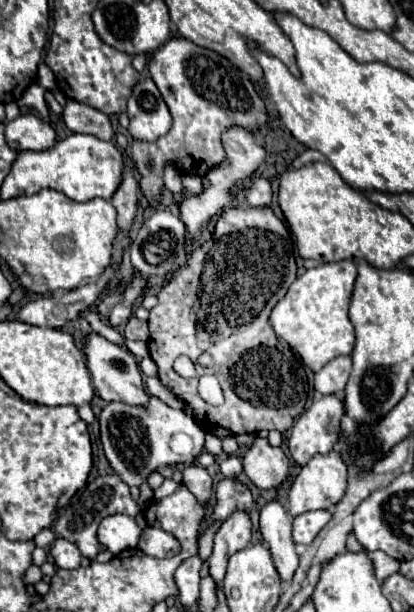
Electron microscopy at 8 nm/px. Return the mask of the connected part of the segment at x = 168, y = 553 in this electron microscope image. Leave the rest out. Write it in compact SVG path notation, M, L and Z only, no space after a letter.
M147 526L139 538L139 550L153 558L171 558L179 552L179 542L173 534Z

